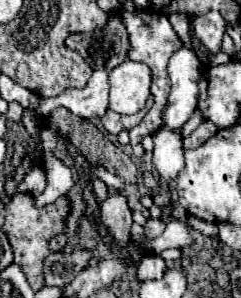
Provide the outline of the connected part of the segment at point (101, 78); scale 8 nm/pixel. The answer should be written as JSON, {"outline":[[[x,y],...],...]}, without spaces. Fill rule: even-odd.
{"outline":[[[105,70],[93,72],[91,80],[87,82],[85,88],[69,88],[67,94],[59,94],[55,98],[41,100],[37,108],[37,116],[47,118],[55,108],[65,108],[71,110],[75,116],[81,118],[101,118],[107,110],[107,98],[109,98],[109,78]]]}

